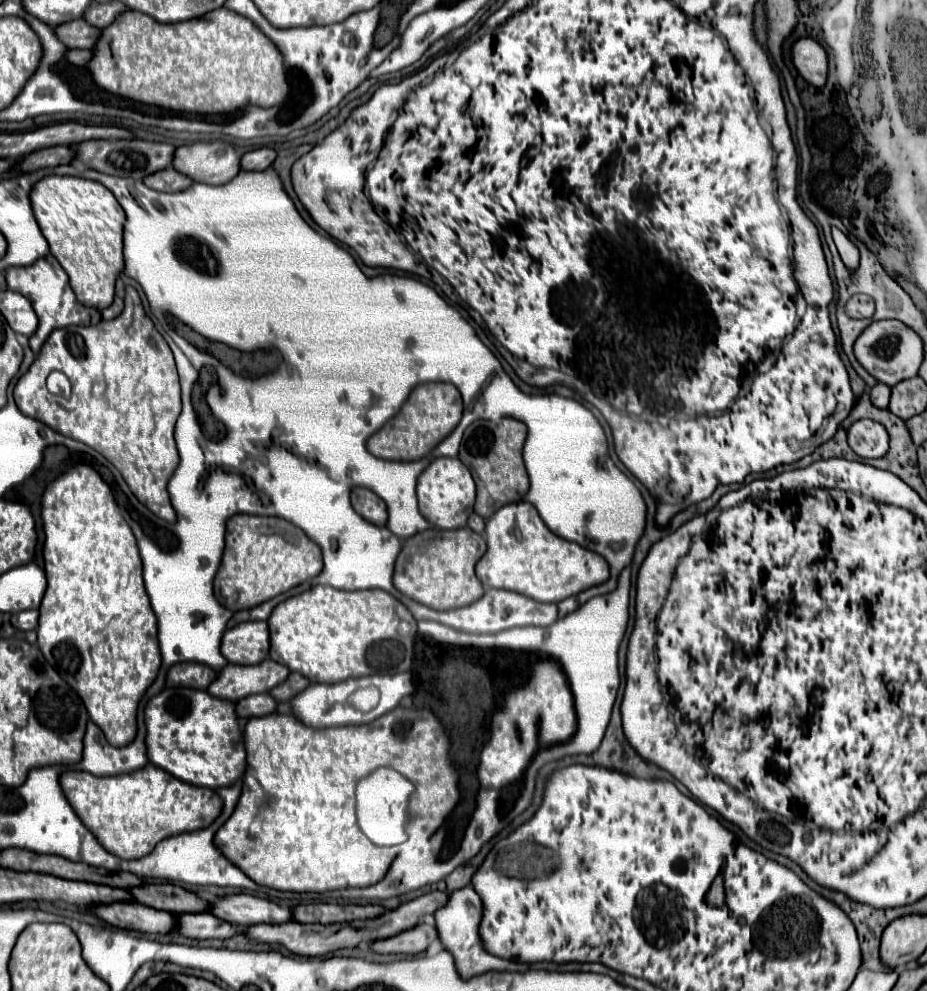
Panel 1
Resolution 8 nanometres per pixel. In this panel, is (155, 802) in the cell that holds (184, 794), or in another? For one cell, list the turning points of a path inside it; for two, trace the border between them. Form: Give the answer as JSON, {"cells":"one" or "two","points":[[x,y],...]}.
{"cells":"one","points":[[182,788],[174,785],[164,806]]}

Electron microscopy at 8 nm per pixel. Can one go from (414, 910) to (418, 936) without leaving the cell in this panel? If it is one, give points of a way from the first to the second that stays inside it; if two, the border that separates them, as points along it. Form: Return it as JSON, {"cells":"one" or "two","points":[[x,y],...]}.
{"cells":"two","points":[[371,943],[394,937],[396,934],[403,933],[404,930],[413,929],[424,916],[429,916],[430,914],[434,916]]}

